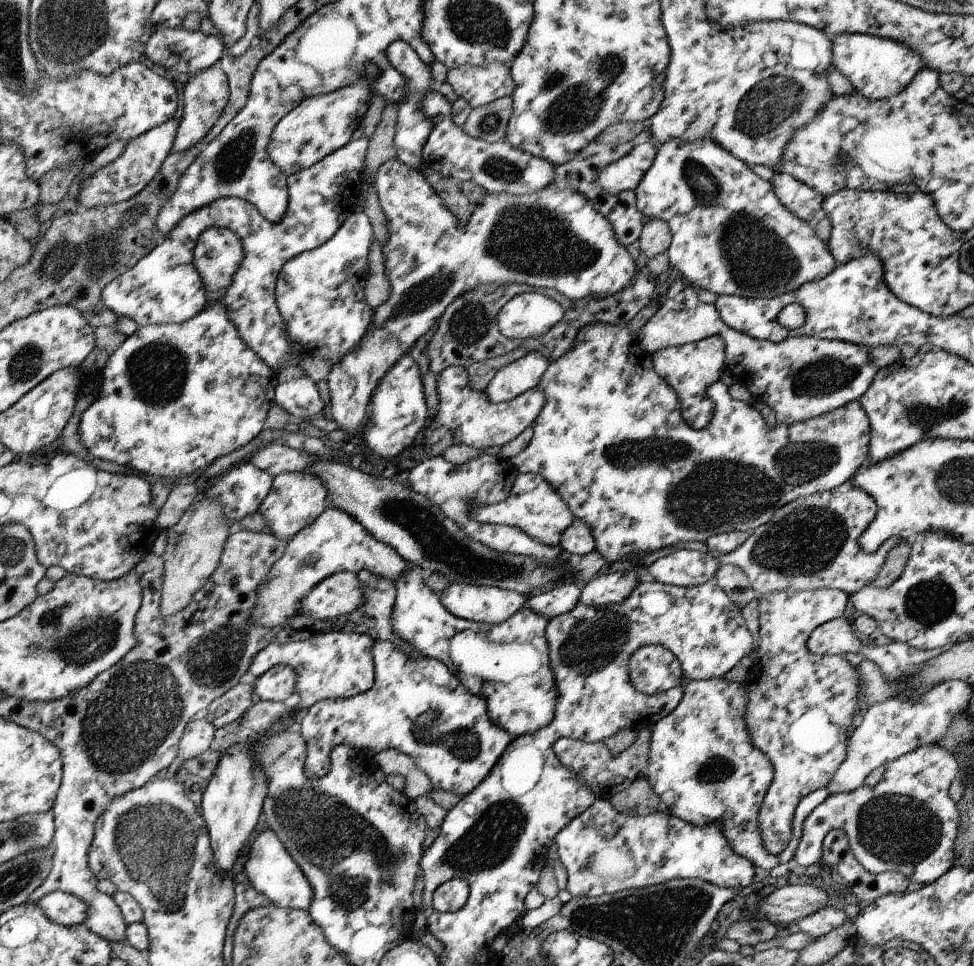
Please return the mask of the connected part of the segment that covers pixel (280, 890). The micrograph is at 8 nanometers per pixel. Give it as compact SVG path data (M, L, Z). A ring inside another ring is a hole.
M263 827L256 840L250 844L250 854L243 864L243 870L248 880L252 882L252 887L262 896L266 896L272 905L309 911L315 890L312 889L311 882L307 880L298 862L291 857L279 836L270 828Z

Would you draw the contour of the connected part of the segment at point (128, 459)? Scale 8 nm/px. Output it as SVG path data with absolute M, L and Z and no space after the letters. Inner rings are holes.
M210 227L202 232L196 243L194 250L194 265L203 281L203 288L207 289L207 306L203 308L195 317L187 320L186 323L160 323L157 325L148 325L147 327L138 327L137 330L120 344L120 346L110 355L107 365L101 372L102 384L99 388L99 395L95 402L81 414L79 422L79 437L87 454L90 458L100 458L108 462L116 462L120 466L128 466L132 472L142 474L149 479L176 480L178 478L191 474L192 480L201 482L204 478L203 472L210 466L214 460L228 454L251 440L254 440L264 429L266 417L270 407L275 404L275 388L278 386L274 372L270 370L267 362L262 360L259 354L248 346L242 340L239 329L228 316L227 308L221 299L227 293L230 283L233 280L233 274L239 269L242 261L245 259L245 250L243 240L232 229L224 227Z

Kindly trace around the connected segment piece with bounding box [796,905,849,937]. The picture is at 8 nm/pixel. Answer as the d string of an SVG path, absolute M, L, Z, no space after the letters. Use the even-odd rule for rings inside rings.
M829 905L820 907L816 912L798 919L798 928L810 936L823 937L830 931L838 928L849 919L843 910L833 908Z

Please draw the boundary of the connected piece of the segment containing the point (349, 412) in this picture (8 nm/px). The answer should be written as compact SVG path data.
M397 158L385 162L376 172L374 178L374 186L379 198L382 212L387 218L388 236L386 242L383 244L382 251L384 254L385 274L388 282L390 282L390 297L386 302L383 302L376 307L375 315L371 320L371 327L368 327L366 336L360 340L359 345L352 348L351 353L343 356L341 361L331 366L330 374L327 376L327 383L330 393L330 412L332 412L333 420L338 423L340 428L336 433L339 439L347 439L352 442L358 434L362 432L365 420L368 418L368 410L370 408L371 398L373 392L376 390L379 382L384 375L387 374L406 354L411 354L414 350L414 345L418 342L420 336L424 336L436 322L439 322L443 316L444 311L447 310L450 304L454 303L456 299L467 292L474 291L483 285L507 285L518 283L521 285L529 285L530 287L554 289L567 296L570 300L578 300L578 298L598 298L607 297L615 292L622 291L627 287L628 283L634 279L633 276L642 267L641 262L634 261L628 250L616 238L613 231L613 224L592 204L592 201L584 196L584 193L576 189L563 188L559 189L556 185L550 183L538 192L529 195L511 195L508 193L486 193L477 205L468 219L466 224L461 223L457 216L452 214L452 211L444 204L440 195L430 186L426 177L422 174L422 170L410 168L403 161Z

